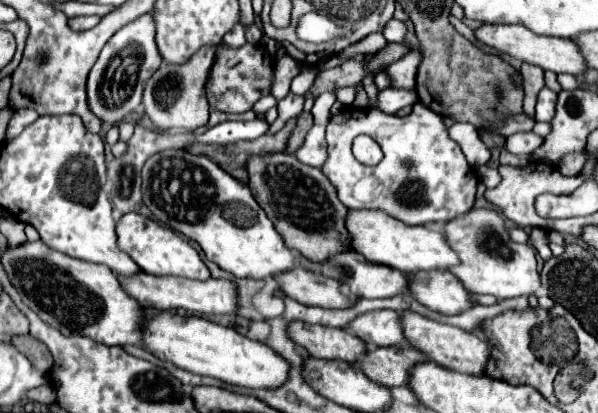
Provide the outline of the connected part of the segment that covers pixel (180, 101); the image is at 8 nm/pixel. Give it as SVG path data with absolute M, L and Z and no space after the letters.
M200 48L192 60L184 64L162 64L144 88L144 108L158 130L184 130L194 132L208 124L208 100L204 96L204 84L214 62L214 48Z

